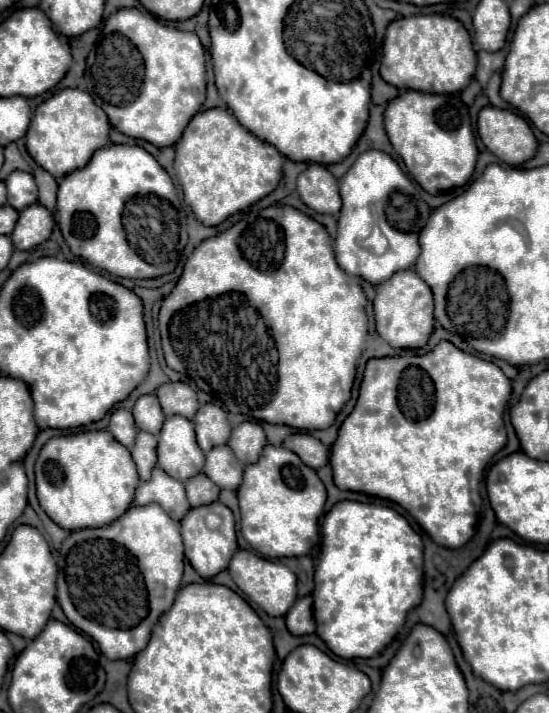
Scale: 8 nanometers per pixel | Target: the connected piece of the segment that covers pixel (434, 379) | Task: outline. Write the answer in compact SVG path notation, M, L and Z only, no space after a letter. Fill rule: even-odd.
M448 340L422 356L368 360L358 402L342 422L330 452L334 484L362 484L362 492L406 508L436 544L462 548L476 530L482 504L479 486L490 458L506 444L502 414L510 392L512 384L496 364L462 352Z

